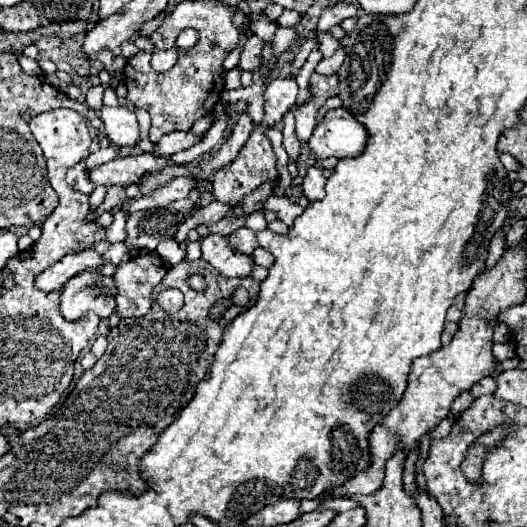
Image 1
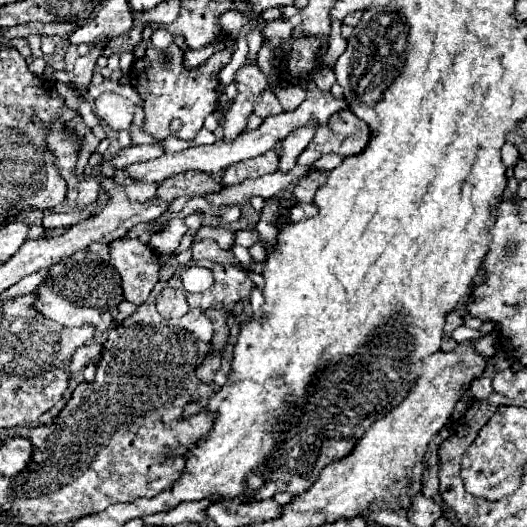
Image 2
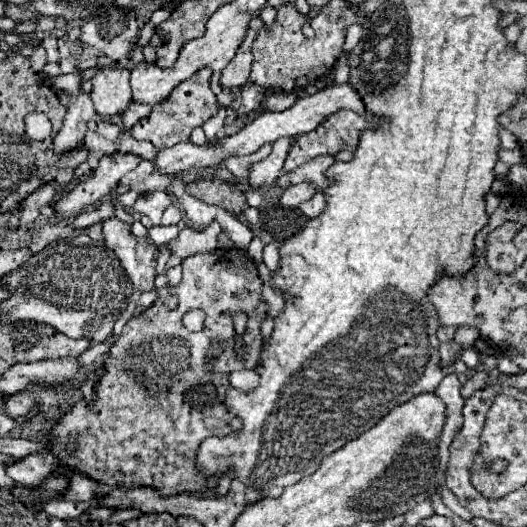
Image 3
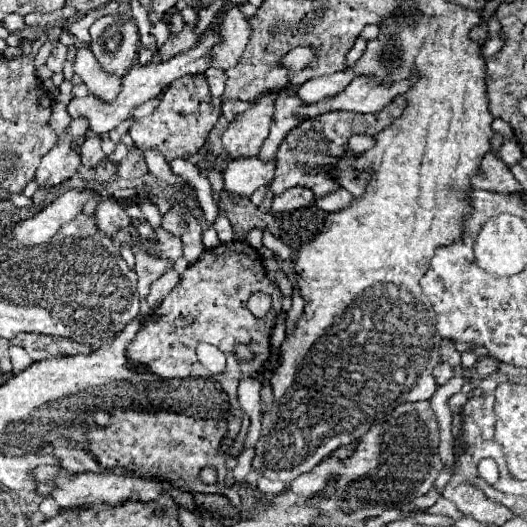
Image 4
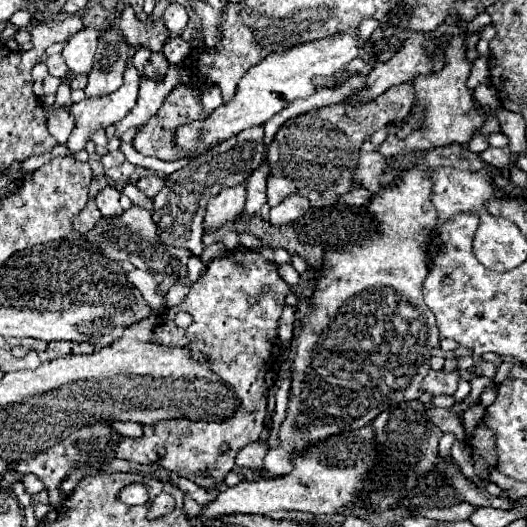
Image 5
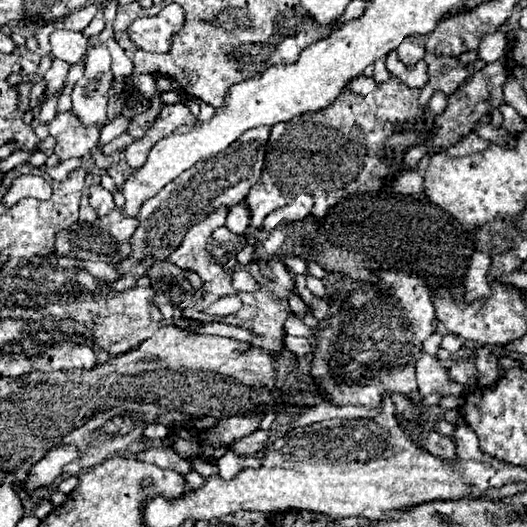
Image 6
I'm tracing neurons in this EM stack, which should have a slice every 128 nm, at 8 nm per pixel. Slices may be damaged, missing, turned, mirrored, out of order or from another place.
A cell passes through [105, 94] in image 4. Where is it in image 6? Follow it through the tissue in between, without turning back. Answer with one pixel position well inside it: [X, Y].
[71, 46]

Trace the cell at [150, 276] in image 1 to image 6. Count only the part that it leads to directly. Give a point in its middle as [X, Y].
[101, 200]

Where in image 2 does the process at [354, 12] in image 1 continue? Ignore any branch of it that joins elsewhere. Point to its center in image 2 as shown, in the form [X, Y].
[363, 1]

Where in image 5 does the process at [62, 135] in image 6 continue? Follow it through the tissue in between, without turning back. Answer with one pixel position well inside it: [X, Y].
[93, 114]

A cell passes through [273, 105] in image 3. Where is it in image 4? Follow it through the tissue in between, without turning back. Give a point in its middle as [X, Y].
[285, 120]

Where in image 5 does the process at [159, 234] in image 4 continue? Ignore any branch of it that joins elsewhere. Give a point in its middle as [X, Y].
[134, 237]

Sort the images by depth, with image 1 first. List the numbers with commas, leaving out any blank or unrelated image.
1, 2, 3, 4, 5, 6

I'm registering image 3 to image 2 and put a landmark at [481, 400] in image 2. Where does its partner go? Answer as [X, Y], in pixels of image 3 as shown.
[481, 400]

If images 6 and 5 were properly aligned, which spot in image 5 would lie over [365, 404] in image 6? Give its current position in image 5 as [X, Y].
[359, 410]

